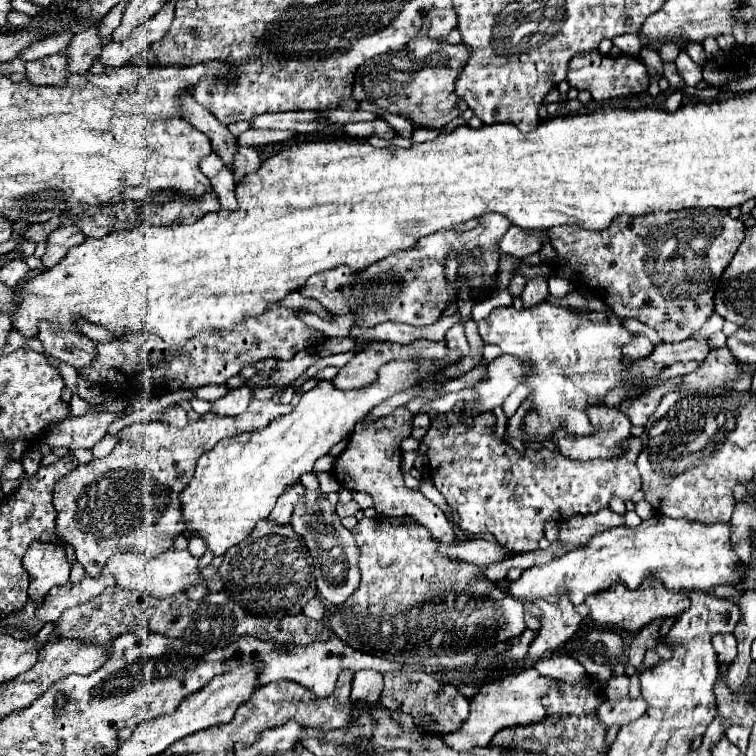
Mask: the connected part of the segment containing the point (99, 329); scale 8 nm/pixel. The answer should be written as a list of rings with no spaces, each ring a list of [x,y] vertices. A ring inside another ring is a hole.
[[[80,320],[79,325],[82,332],[92,340],[100,343],[108,343],[116,340],[116,338],[102,326],[92,324],[85,320]]]

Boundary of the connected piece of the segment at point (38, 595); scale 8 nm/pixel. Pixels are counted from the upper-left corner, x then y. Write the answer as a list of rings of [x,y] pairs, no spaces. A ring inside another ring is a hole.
[[[34,541],[30,545],[22,559],[22,567],[30,579],[28,595],[36,601],[42,601],[52,587],[68,583],[72,569],[70,561],[66,559],[66,551],[58,543],[42,541]]]

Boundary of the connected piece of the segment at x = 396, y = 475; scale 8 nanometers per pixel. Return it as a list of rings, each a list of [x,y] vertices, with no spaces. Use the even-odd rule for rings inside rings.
[[[406,407],[394,409],[392,415],[382,417],[378,421],[366,421],[362,419],[356,423],[356,429],[348,441],[348,449],[344,449],[332,467],[332,477],[348,491],[362,491],[368,493],[374,499],[374,509],[378,515],[384,517],[412,517],[420,525],[424,525],[430,535],[438,541],[446,543],[458,543],[444,513],[428,501],[420,491],[412,491],[404,485],[402,473],[400,473],[400,461],[402,461],[402,451],[400,451],[400,441],[410,435],[412,431],[412,413]]]

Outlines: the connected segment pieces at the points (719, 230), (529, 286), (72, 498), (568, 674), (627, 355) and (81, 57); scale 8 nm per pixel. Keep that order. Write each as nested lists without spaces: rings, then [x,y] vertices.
[[[710,207],[670,213],[656,211],[644,217],[620,215],[620,219],[614,219],[604,231],[588,231],[574,223],[550,228],[548,233],[558,261],[564,261],[572,269],[574,277],[598,291],[598,295],[616,315],[634,317],[656,329],[662,341],[676,343],[688,339],[692,331],[700,329],[700,325],[712,315],[716,283],[720,281],[724,267],[732,261],[738,245],[744,239],[744,223],[740,219],[732,219],[724,209]]]
[[[532,277],[528,279],[524,291],[522,291],[522,303],[524,307],[532,307],[538,305],[540,301],[544,301],[548,295],[548,281],[544,277]]]
[[[252,399],[248,411],[238,417],[206,413],[182,429],[172,427],[166,421],[124,427],[118,433],[120,443],[108,457],[78,465],[56,483],[53,497],[56,533],[74,547],[76,559],[90,577],[96,577],[116,551],[138,551],[146,555],[168,551],[170,537],[184,531],[178,496],[190,479],[198,457],[204,451],[210,451],[220,439],[248,429],[262,429],[272,419],[290,411],[290,405]]]
[[[552,655],[552,657],[540,659],[534,667],[540,675],[552,673],[552,677],[566,681],[570,685],[588,685],[588,681],[590,681],[586,669],[568,655]]]
[[[634,333],[632,335],[632,343],[628,343],[628,347],[624,347],[624,367],[628,367],[628,359],[644,359],[648,353],[652,353],[654,345],[650,343],[650,339],[644,333]]]
[[[100,23],[90,25],[82,33],[76,33],[68,51],[66,51],[66,55],[70,57],[68,69],[76,75],[86,73],[102,49],[104,49],[104,43],[100,37]]]

